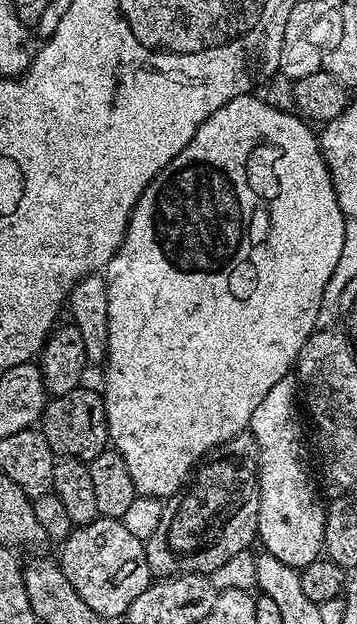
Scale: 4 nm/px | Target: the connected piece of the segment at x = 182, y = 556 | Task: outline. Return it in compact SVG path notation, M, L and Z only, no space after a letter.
M243 433L237 435L236 437L232 437L228 442L222 443L218 447L214 448L213 451L210 452L209 455L203 458L202 462L198 464L196 470L193 472L192 478L189 480L188 486L179 491L177 495L170 496L169 499L165 500L164 506L162 508L162 516L160 517L160 526L156 528L156 533L152 533L152 537L148 540L145 540L146 544L146 560L148 561L148 569L150 570L151 576L155 580L160 579L173 579L176 575L204 575L209 576L210 572L215 571L216 569L220 569L220 565L224 565L224 561L229 561L231 557L236 557L236 553L240 553L241 551L247 550L251 545L250 542L255 542L258 539L258 514L260 513L260 485L258 484L258 446L256 445L256 441L254 440L253 435L249 433Z

